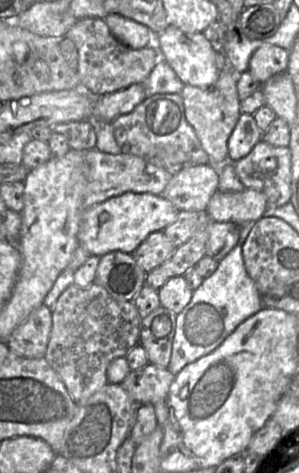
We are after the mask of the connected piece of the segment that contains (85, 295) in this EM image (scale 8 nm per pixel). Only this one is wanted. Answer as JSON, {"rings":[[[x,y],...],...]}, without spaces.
{"rings":[[[97,283],[88,288],[79,288],[72,284],[58,298],[52,312],[52,328],[44,358],[58,374],[72,399],[78,406],[98,392],[107,383],[107,368],[118,357],[126,355],[139,344],[141,320],[133,301],[117,301]]]}

